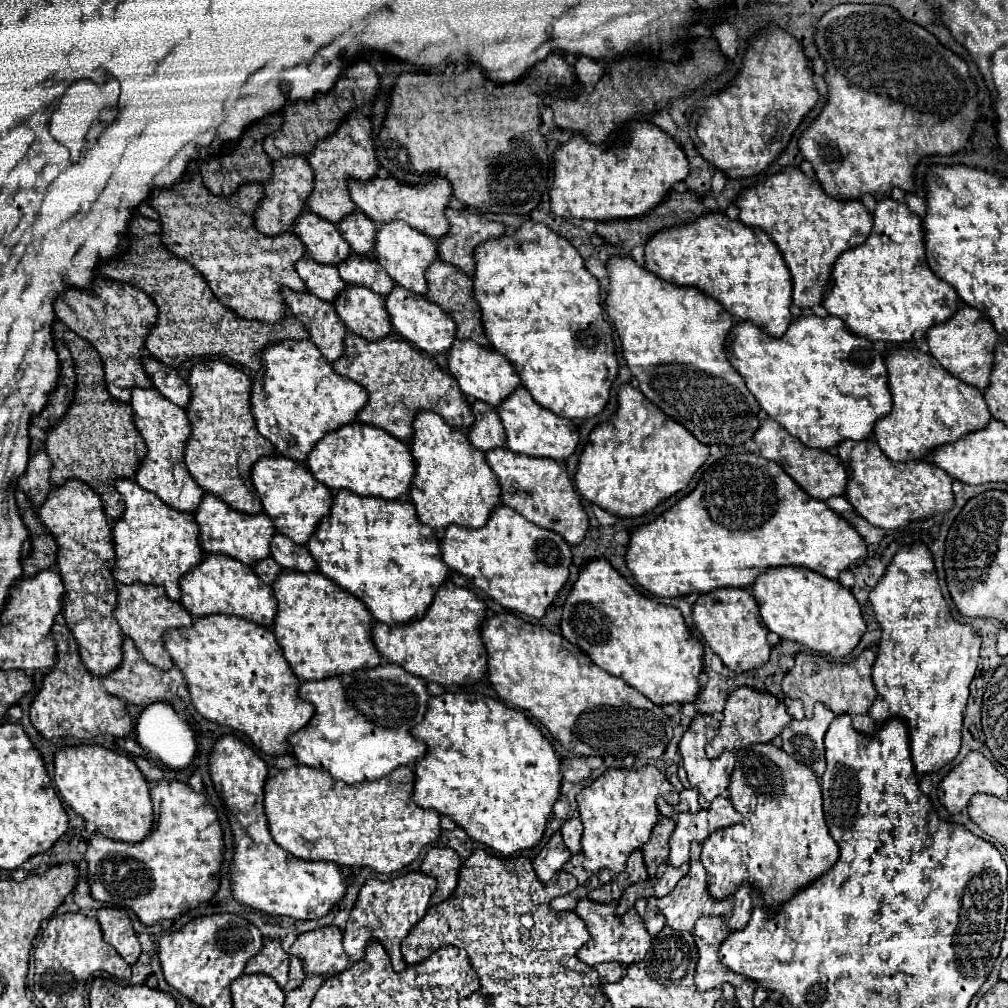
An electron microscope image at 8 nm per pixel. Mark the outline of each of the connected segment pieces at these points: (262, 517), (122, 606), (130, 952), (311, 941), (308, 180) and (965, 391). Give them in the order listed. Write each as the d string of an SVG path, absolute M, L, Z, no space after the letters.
M205 493L199 507L195 509L195 521L199 525L199 545L205 553L221 553L241 563L255 563L255 559L265 559L269 555L269 541L275 535L271 519L265 513L241 513L233 511L227 503L223 503L217 495Z
M131 583L131 585L117 585L117 607L113 611L115 621L119 623L123 635L131 637L139 653L145 657L147 663L159 669L171 669L173 661L163 647L163 631L169 627L189 627L193 617L173 599L167 597L163 587L145 585L145 583Z
M103 907L97 911L97 921L101 925L103 939L109 945L113 945L129 965L133 965L141 955L141 945L137 941L137 935L133 931L133 925L127 913L123 909Z
M333 925L301 933L289 953L303 959L307 975L337 975L351 965L343 951L341 931Z
M283 155L273 161L271 179L263 183L265 195L255 209L255 227L265 235L277 235L279 231L289 231L295 217L305 209L305 199L313 191L313 171L305 157L301 155Z
M915 347L891 349L885 355L889 373L889 391L893 397L891 411L875 423L873 437L891 461L925 457L937 445L953 443L967 431L985 427L991 419L987 403L979 389L955 379L935 357Z

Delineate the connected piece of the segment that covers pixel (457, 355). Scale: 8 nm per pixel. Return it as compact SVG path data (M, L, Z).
M455 339L447 357L449 357L449 373L457 379L461 391L493 407L497 407L507 395L511 395L515 387L521 385L519 375L503 355L499 355L495 349L485 349L471 339Z

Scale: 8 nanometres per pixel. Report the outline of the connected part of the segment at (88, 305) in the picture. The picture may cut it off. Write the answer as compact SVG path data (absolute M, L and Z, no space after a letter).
M95 279L91 291L69 287L67 291L63 291L63 295L57 295L55 313L71 331L85 337L99 351L103 359L107 391L115 399L129 403L133 387L145 387L145 389L151 387L151 381L145 375L139 359L143 355L141 349L149 333L149 327L155 325L157 307L149 295L145 295L141 289L129 283L115 285L113 281L113 287L95 287L97 283L109 285L111 281Z

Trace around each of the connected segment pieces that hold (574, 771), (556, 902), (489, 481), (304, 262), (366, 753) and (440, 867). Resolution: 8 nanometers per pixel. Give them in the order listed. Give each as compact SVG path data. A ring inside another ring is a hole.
M573 757L573 759L561 759L561 775L565 781L581 781L589 777L591 767L587 765L585 757Z
M567 893L567 895L563 895L563 897L557 897L557 899L553 899L551 901L551 907L553 909L575 909L575 905L577 905L577 895L575 893Z
M419 411L415 415L409 445L415 459L409 495L419 521L431 529L445 529L451 523L461 527L483 527L491 509L499 505L499 483L485 461L485 453L471 447L463 431L449 427L433 411Z
M301 257L295 263L295 271L305 281L307 289L323 301L333 301L337 293L345 287L335 265L323 265L323 263L315 263L315 259Z
M381 663L373 669L361 669L345 675L335 675L329 679L319 681L303 681L299 687L299 697L309 701L315 707L315 715L311 721L297 733L289 735L287 743L291 747L291 755L297 763L327 771L333 779L345 781L347 785L361 783L361 781L375 781L387 775L391 769L407 763L415 763L419 757L425 755L425 743L415 741L411 737L411 727L415 727L427 709L427 687L425 681L403 671L399 665Z
M431 847L423 859L421 871L425 875L431 875L437 879L437 889L431 895L431 905L437 905L441 901L445 901L455 885L457 885L457 875L459 875L459 867L461 867L461 859L459 855L449 849L449 847Z

